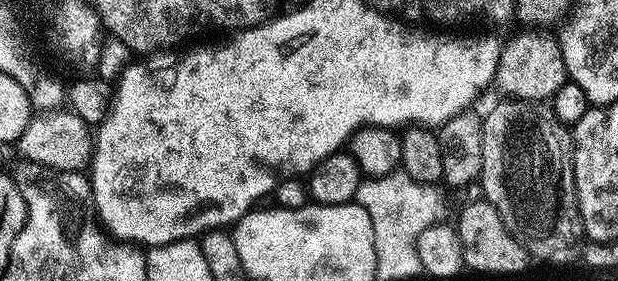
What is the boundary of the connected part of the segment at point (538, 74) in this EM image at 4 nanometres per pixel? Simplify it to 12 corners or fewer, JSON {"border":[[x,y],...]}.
{"border":[[545,30],[505,40],[495,88],[548,101],[567,83],[561,41]]}

